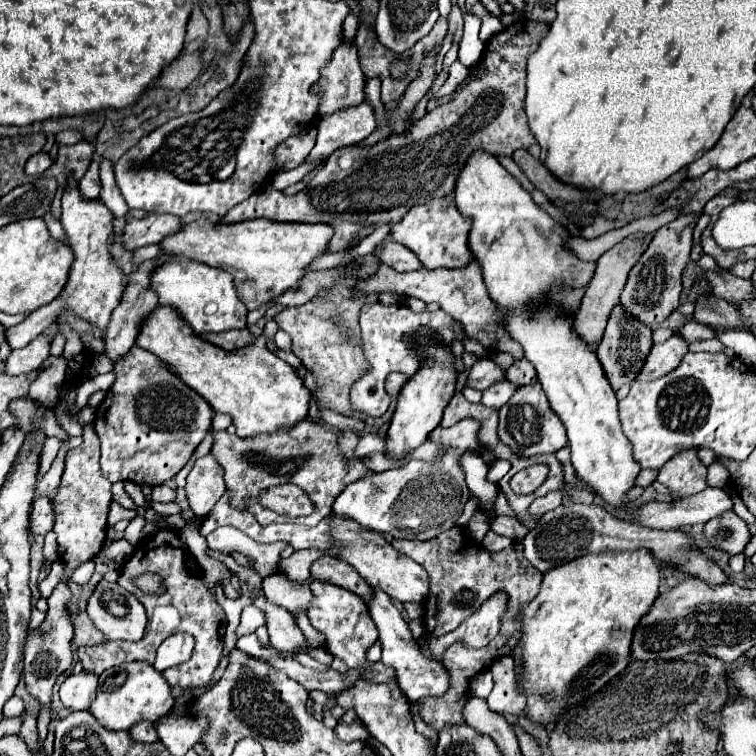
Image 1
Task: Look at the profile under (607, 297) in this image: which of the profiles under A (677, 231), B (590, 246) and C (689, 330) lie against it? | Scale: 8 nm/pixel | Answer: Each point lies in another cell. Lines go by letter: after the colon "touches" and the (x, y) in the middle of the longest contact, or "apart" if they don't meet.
A: touches (632, 267)
B: touches (615, 244)
C: apart

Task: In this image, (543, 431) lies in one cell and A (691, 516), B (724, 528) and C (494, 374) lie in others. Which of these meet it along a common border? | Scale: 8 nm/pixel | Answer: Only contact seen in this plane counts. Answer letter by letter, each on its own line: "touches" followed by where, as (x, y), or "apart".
A: apart
B: apart
C: apart

